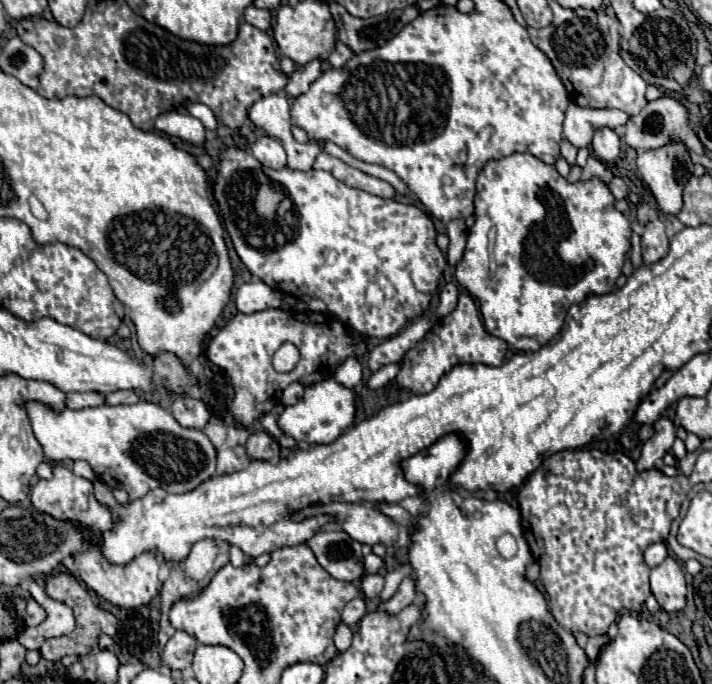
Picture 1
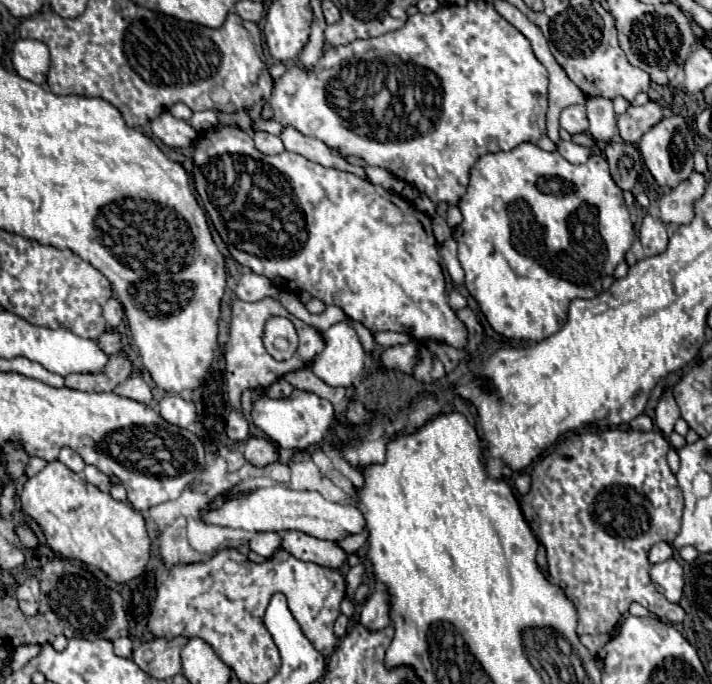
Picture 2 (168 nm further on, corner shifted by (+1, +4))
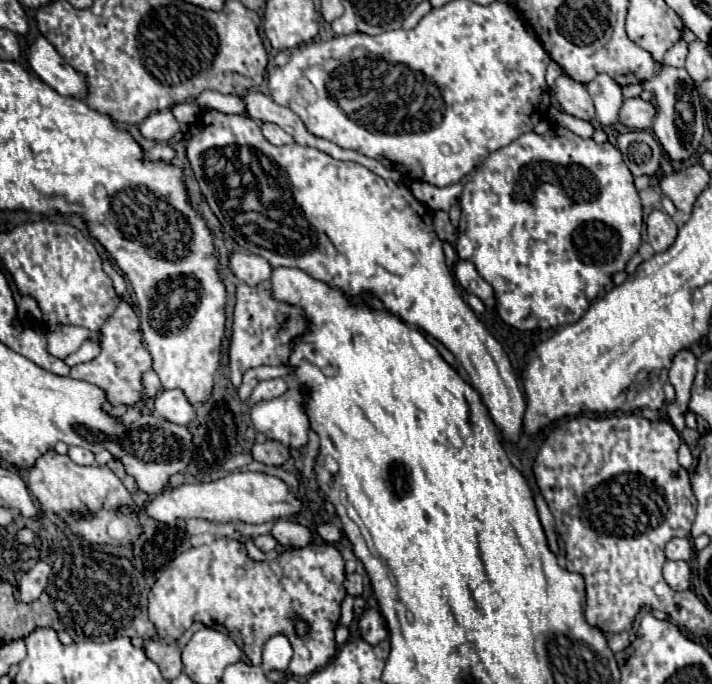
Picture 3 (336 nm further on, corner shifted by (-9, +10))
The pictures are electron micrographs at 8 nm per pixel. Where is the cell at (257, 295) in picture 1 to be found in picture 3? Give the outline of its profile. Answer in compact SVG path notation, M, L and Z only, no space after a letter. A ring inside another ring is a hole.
M233 253L231 255L231 269L235 277L249 287L255 287L271 277L271 265L253 253Z

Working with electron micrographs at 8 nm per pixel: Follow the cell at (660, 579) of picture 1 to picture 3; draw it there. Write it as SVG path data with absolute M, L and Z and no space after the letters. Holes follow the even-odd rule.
M665 561L663 577L671 589L687 591L689 589L689 577L691 577L689 563L687 561Z

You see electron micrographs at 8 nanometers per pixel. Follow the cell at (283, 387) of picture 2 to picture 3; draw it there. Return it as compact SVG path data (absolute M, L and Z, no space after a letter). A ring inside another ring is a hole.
M271 379L271 381L261 381L253 395L249 397L249 403L257 403L263 399L275 399L287 391L287 381L285 379Z

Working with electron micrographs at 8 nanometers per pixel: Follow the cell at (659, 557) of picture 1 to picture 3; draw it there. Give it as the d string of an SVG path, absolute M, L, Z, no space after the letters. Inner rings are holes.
M671 539L665 547L665 555L667 555L667 559L673 559L673 561L677 561L677 559L687 561L691 557L689 539Z

